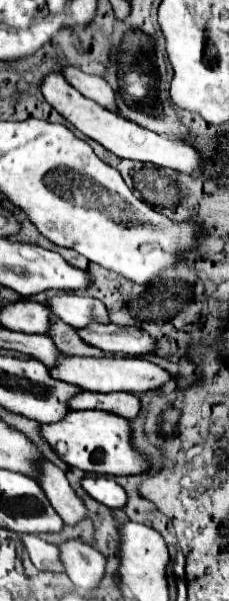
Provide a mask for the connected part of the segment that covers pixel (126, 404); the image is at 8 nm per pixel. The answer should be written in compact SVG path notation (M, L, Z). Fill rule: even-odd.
M84 391L72 399L70 409L100 409L126 419L136 419L140 413L140 399L132 393L92 393Z

